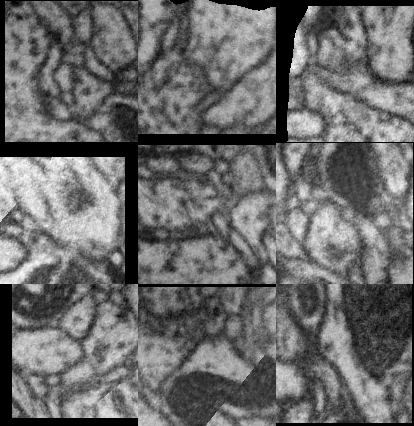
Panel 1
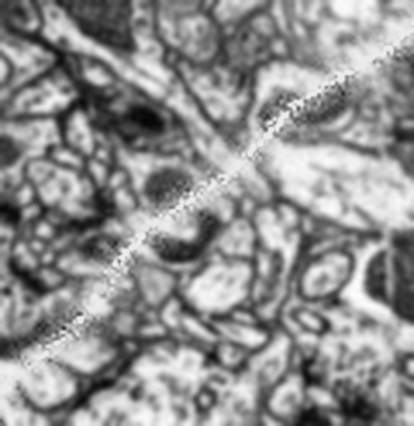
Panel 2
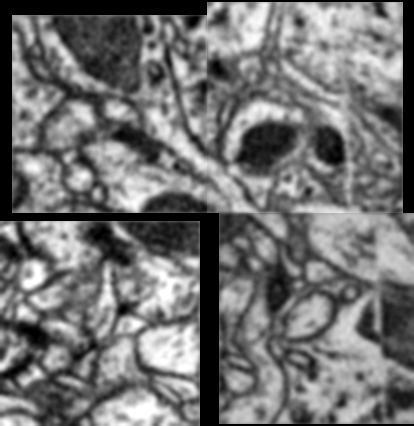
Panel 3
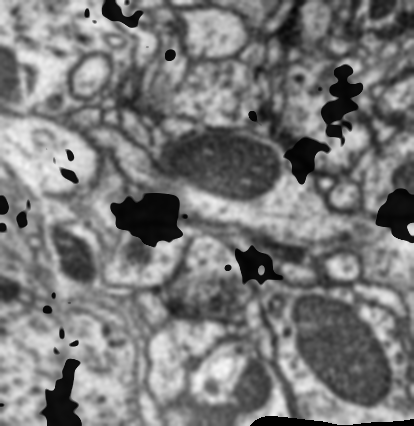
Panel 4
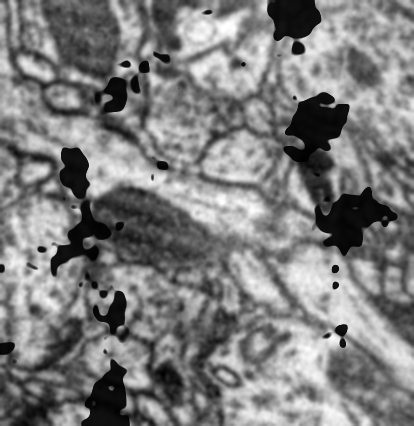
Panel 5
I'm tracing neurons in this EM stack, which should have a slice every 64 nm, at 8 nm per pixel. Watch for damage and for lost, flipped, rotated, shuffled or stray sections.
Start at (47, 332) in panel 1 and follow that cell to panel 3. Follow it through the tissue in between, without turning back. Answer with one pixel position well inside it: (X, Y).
(176, 349)

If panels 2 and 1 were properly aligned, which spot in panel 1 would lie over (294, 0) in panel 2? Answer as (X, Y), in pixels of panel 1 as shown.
(269, 304)

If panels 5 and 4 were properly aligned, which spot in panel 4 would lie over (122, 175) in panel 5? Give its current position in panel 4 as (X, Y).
(262, 209)

